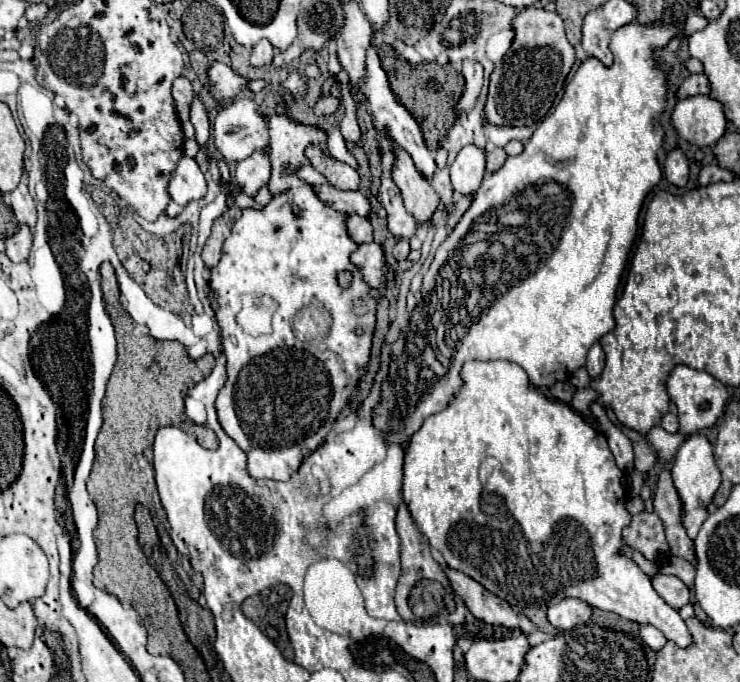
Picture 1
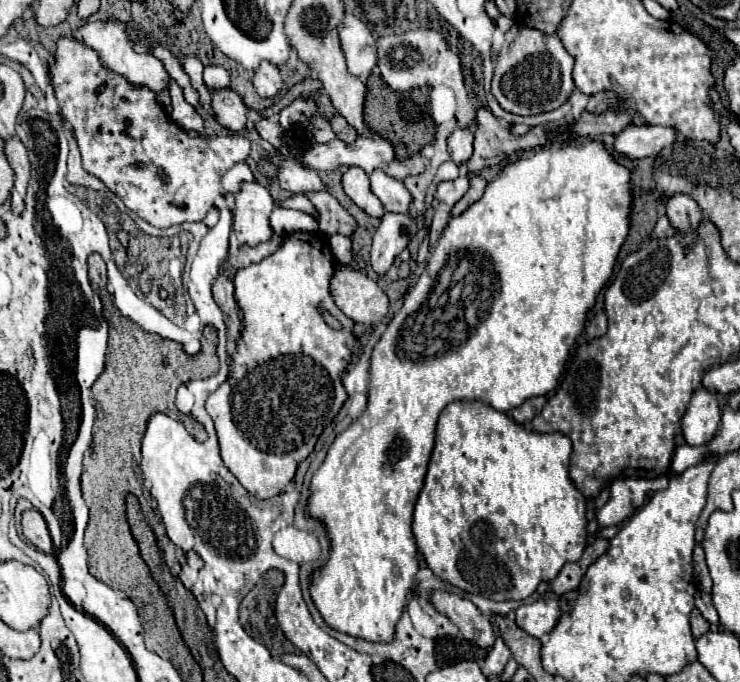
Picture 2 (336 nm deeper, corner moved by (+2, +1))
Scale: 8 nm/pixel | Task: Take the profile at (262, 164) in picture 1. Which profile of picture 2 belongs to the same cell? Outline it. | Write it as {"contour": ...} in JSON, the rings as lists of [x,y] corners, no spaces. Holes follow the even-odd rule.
{"contour":[[[242,182],[236,194],[234,210],[234,234],[240,244],[256,246],[272,236],[268,216],[274,210],[274,200],[268,188],[258,182]]]}

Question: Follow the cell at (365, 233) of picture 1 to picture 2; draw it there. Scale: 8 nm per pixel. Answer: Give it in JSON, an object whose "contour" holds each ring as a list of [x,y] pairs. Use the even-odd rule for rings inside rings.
{"contour":[[[260,118],[254,122],[254,126],[264,140],[268,140],[274,148],[278,148],[278,142],[282,142],[282,134],[284,134],[284,130],[278,122],[268,120],[268,118]]]}

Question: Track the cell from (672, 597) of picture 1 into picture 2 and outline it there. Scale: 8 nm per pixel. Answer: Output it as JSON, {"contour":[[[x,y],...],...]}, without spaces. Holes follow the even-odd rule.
{"contour":[[[694,608],[692,612],[690,612],[690,628],[692,628],[692,634],[694,634],[694,638],[698,638],[700,634],[704,634],[704,632],[708,632],[708,622],[702,618],[702,614]]]}

